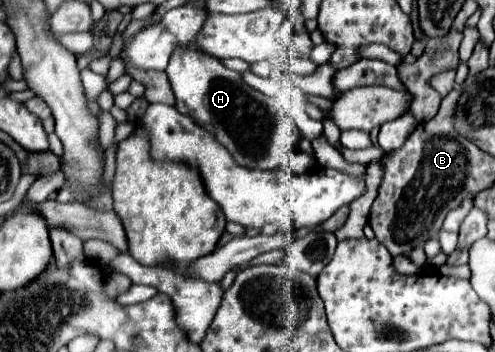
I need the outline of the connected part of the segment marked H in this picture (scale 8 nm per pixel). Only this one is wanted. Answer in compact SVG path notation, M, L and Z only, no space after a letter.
M178 47L166 67L166 75L176 97L176 109L212 133L212 137L232 153L238 165L246 169L280 169L282 157L298 149L302 133L294 117L274 99L248 87L240 73L226 69L220 59Z

